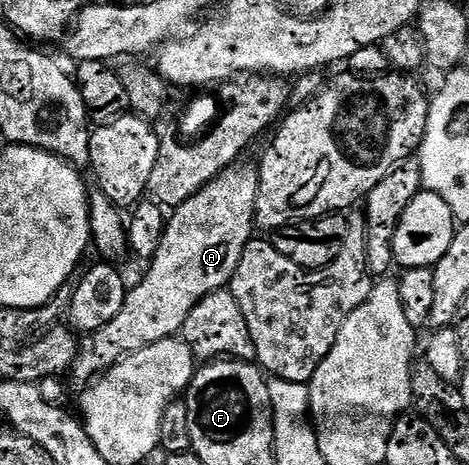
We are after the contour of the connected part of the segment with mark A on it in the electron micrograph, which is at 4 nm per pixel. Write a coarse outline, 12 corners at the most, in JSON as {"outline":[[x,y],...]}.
{"outline":[[256,165],[228,166],[168,215],[119,316],[80,343],[88,384],[180,335],[254,237]]}

